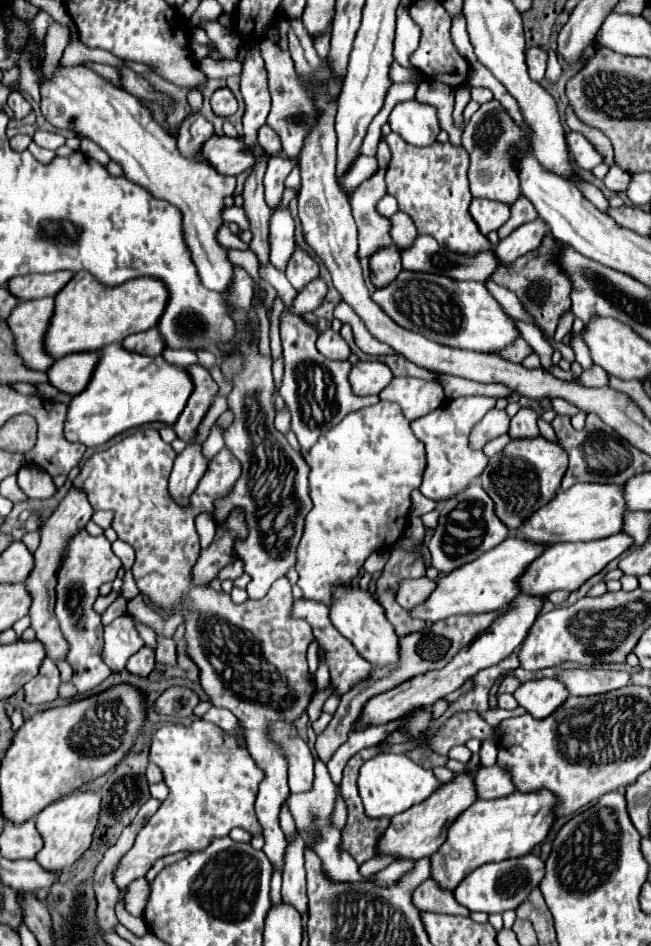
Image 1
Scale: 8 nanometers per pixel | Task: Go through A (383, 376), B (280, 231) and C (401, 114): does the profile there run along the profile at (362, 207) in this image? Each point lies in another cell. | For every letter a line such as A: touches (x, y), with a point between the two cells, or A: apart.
A: apart
B: apart
C: apart

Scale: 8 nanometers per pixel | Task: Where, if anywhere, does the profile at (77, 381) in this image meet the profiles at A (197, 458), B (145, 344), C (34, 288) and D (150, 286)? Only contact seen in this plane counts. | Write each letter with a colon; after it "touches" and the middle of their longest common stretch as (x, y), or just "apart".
A: apart
B: apart
C: apart
D: touches (77, 352)

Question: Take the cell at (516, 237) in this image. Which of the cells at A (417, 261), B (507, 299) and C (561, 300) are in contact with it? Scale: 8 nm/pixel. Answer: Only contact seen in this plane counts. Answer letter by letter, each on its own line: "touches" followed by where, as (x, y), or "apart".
A: touches (496, 257)
B: apart
C: touches (525, 253)

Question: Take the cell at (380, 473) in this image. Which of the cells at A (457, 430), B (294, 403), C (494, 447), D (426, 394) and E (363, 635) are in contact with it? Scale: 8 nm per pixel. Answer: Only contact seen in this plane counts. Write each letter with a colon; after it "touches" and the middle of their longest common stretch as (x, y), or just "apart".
A: touches (424, 451)
B: touches (338, 423)
C: apart
D: touches (400, 408)
E: touches (333, 592)

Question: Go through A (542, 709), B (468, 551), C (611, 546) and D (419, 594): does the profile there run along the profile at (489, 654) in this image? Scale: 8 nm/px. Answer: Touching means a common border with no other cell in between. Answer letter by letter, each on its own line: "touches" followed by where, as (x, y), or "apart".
A: apart
B: apart
C: touches (532, 595)
D: apart

